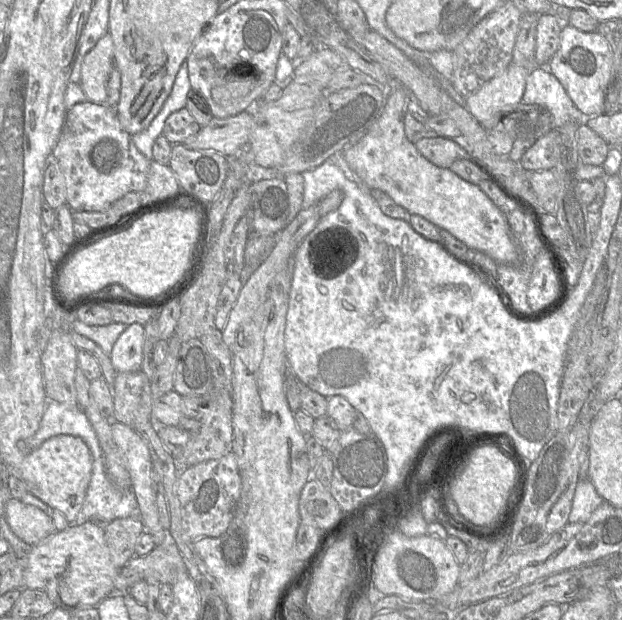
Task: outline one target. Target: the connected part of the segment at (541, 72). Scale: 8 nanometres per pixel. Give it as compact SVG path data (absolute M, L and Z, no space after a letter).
M536 67L528 74L522 102L538 104L549 110L552 129L567 122L580 125L587 121L587 115L574 105L559 80L545 67Z

